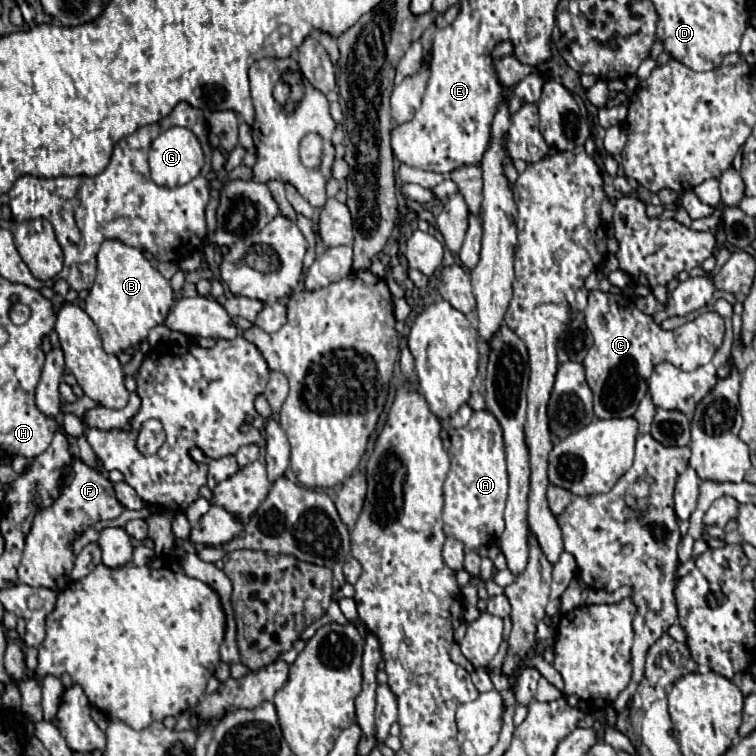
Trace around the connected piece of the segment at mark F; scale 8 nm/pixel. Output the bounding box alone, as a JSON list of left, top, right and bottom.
[18,457,124,587]

